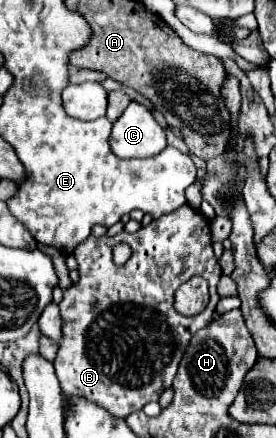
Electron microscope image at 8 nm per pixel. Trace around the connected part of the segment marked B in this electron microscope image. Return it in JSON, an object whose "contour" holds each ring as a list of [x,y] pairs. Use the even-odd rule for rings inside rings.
{"contour":[[[185,204],[175,212],[153,220],[135,234],[123,230],[113,238],[91,236],[87,238],[87,242],[81,242],[75,248],[73,256],[79,264],[79,282],[63,292],[63,300],[59,304],[63,318],[63,340],[53,362],[55,374],[59,378],[63,394],[87,398],[89,402],[103,406],[115,418],[127,418],[131,412],[141,410],[147,402],[159,400],[159,394],[171,386],[191,338],[203,326],[209,326],[213,322],[213,314],[219,302],[217,284],[223,272],[219,270],[219,260],[213,254],[211,224],[199,210]],[[121,242],[129,244],[133,254],[123,266],[117,266],[111,252],[113,246]],[[191,276],[203,276],[209,282],[211,304],[199,316],[181,316],[173,308],[173,296],[175,290]]]}

